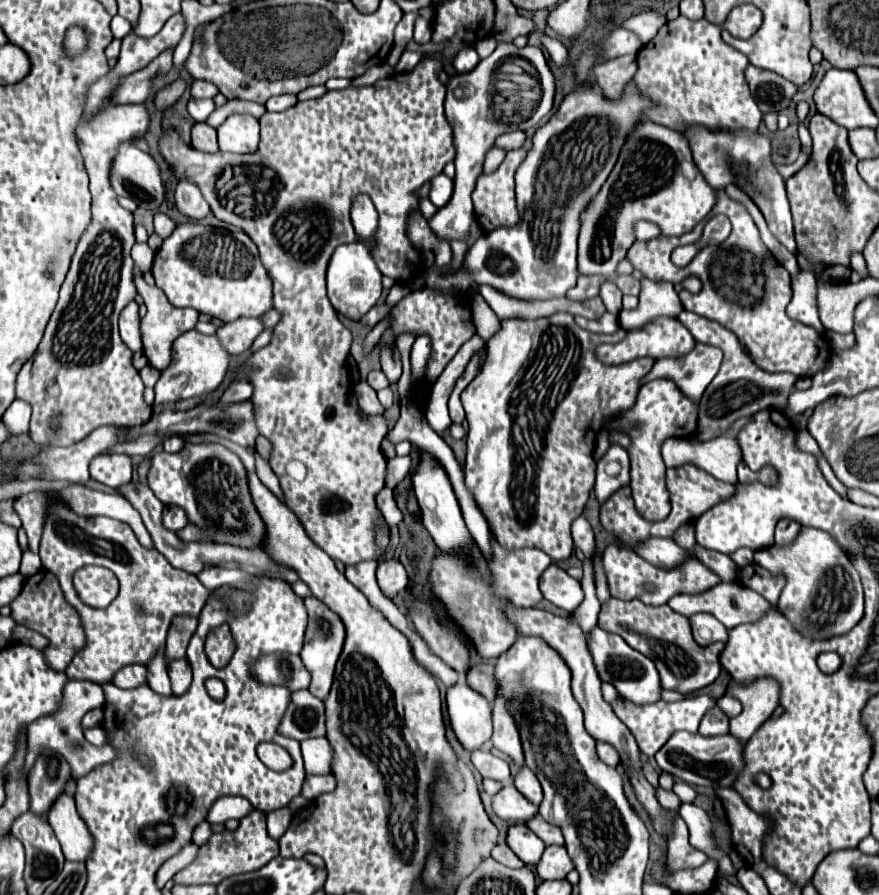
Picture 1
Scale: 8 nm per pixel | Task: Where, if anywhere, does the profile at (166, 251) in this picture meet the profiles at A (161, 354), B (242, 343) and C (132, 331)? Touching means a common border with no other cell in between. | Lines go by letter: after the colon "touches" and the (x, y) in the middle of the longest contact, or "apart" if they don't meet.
A: touches (172, 303)
B: touches (243, 318)
C: apart

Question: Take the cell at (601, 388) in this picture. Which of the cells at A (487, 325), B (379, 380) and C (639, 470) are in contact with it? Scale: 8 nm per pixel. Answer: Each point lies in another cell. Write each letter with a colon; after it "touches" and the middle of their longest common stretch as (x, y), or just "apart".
A: touches (495, 332)
B: apart
C: touches (628, 409)

